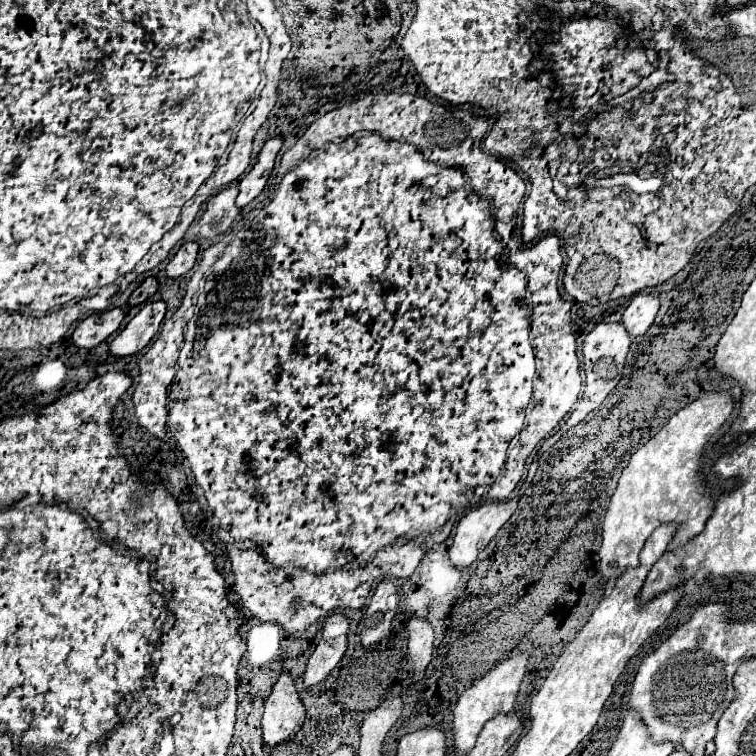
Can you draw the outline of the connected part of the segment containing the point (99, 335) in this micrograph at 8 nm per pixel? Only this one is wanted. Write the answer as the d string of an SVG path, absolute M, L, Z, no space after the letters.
M109 309L101 313L89 315L85 321L81 321L73 333L73 343L77 347L97 347L103 343L111 333L115 333L123 321L125 313L121 309Z

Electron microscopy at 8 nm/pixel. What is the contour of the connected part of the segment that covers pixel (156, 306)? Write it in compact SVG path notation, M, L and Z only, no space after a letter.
M163 301L147 303L129 321L129 325L113 339L111 353L125 357L125 355L135 355L137 351L141 351L153 339L153 335L159 331L165 311L167 311L167 305Z

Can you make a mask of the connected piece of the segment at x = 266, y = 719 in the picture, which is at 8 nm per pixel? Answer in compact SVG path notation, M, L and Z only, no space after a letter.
M283 673L273 685L271 695L265 699L263 713L263 741L269 747L279 745L295 735L305 721L305 707L295 691L293 677Z

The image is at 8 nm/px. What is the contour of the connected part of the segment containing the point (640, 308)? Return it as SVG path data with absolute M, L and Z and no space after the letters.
M637 295L633 297L633 301L629 303L629 307L623 313L623 323L629 331L629 335L637 337L643 335L655 321L659 311L659 299L653 295Z

